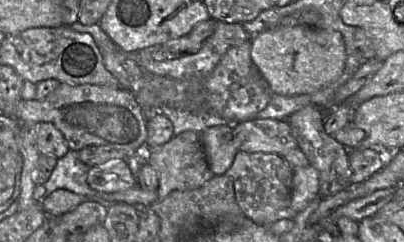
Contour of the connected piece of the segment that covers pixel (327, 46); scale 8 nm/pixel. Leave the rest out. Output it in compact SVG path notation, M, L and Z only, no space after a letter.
M273 27L253 36L251 59L273 94L290 97L315 93L336 81L343 72L346 53L343 37L337 31Z

